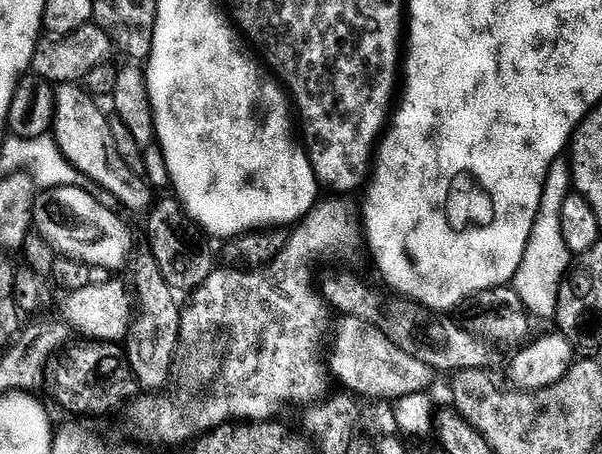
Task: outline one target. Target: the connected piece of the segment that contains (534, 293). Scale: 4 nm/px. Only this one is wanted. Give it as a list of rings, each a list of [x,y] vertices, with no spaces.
[[[550,167],[545,188],[542,191],[536,222],[533,223],[532,234],[525,248],[521,266],[512,281],[512,289],[514,288],[520,296],[522,302],[520,304],[529,315],[534,314],[538,318],[555,316],[558,310],[560,282],[570,264],[572,266],[572,253],[567,246],[564,223],[566,201],[569,200],[571,192],[570,172],[554,172],[554,169]]]

